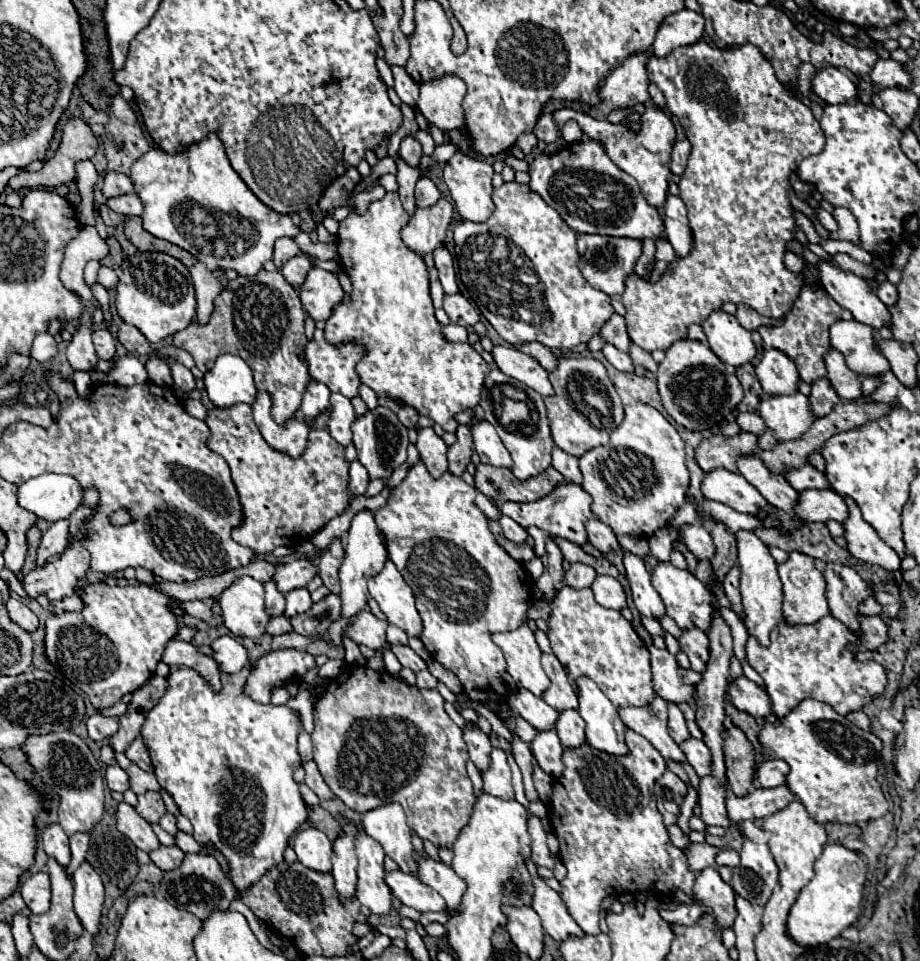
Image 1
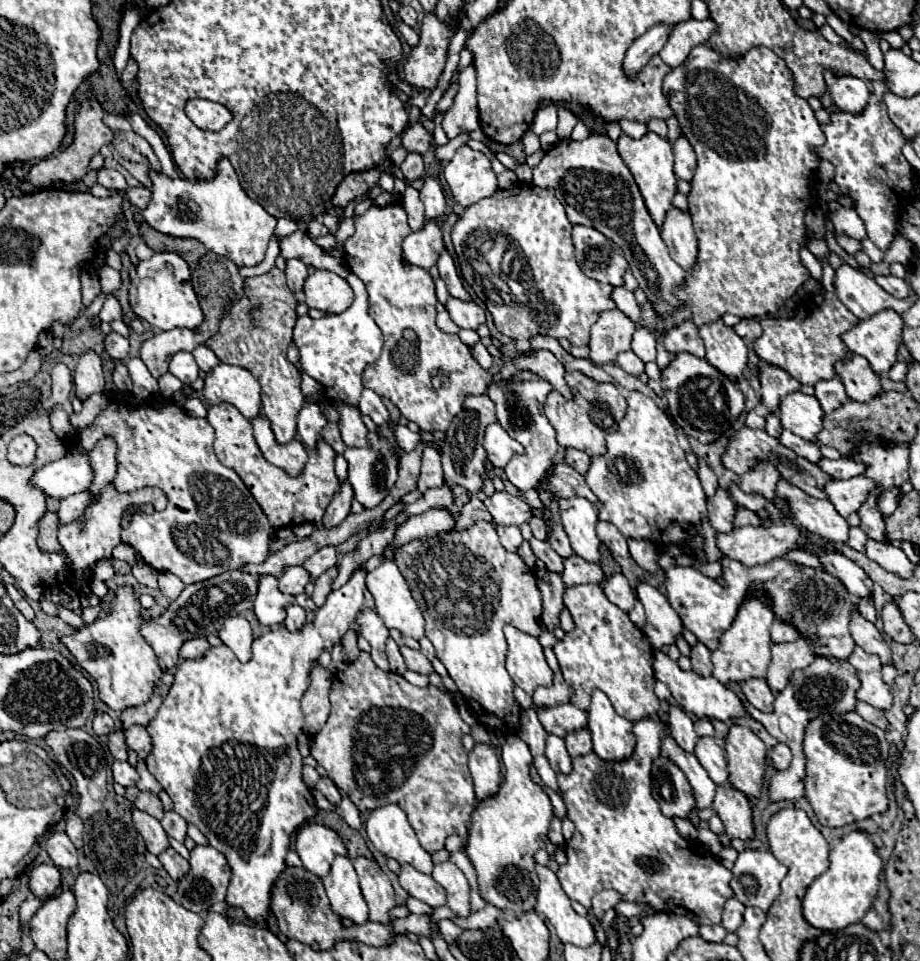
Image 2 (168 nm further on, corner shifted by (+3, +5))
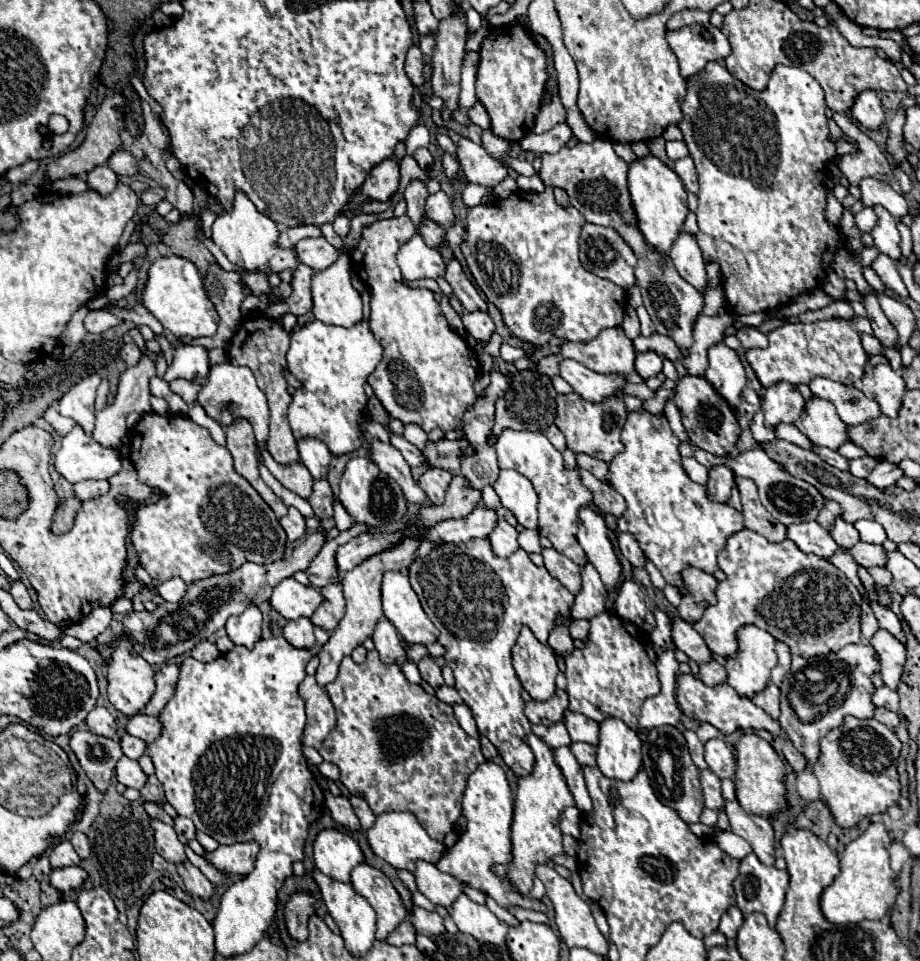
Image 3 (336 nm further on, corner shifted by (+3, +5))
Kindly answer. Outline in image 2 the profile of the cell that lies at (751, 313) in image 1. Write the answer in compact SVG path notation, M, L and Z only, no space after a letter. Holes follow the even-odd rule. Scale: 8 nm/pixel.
M745 318L741 320L737 326L735 326L735 332L737 336L741 336L743 340L751 340L755 342L759 336L761 336L761 324L755 320L755 318Z

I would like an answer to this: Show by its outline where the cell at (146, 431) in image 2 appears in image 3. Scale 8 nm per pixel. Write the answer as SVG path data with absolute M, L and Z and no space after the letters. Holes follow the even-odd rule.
M149 412L141 416L133 428L133 436L141 438L139 448L131 450L131 462L139 482L155 486L167 494L163 498L163 516L147 516L145 520L135 518L131 524L131 544L155 586L171 576L179 576L185 584L191 584L201 578L237 570L243 562L271 564L283 558L287 542L285 530L279 526L273 510L263 502L255 488L235 472L231 454L211 438L207 428L197 426L191 418L159 416Z

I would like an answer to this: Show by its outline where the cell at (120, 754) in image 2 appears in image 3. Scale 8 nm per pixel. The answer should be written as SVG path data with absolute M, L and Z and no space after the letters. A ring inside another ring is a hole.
M123 734L121 736L121 750L127 758L133 758L137 760L143 752L145 752L145 742L141 738L135 738L135 736L129 736L129 734Z

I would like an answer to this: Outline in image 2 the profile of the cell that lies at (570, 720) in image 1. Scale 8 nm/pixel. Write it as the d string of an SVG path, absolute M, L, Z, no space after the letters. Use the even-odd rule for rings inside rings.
M577 730L577 732L569 734L565 738L565 742L567 742L567 750L571 756L585 756L585 754L593 752L591 734L587 730Z

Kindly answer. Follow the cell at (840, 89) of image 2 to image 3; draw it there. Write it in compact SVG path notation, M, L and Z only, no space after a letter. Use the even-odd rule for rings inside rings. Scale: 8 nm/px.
M863 90L857 94L849 114L859 120L861 126L871 128L871 130L879 130L885 124L885 112L881 106L879 96L873 90Z

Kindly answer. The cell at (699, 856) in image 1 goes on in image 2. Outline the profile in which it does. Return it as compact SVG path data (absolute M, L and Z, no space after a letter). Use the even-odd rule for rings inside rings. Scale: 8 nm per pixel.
M729 784L717 786L713 808L725 824L725 830L727 830L727 834L723 836L725 842L729 842L731 838L743 838L743 840L755 838L753 810L745 794L741 792L737 794L737 790Z

